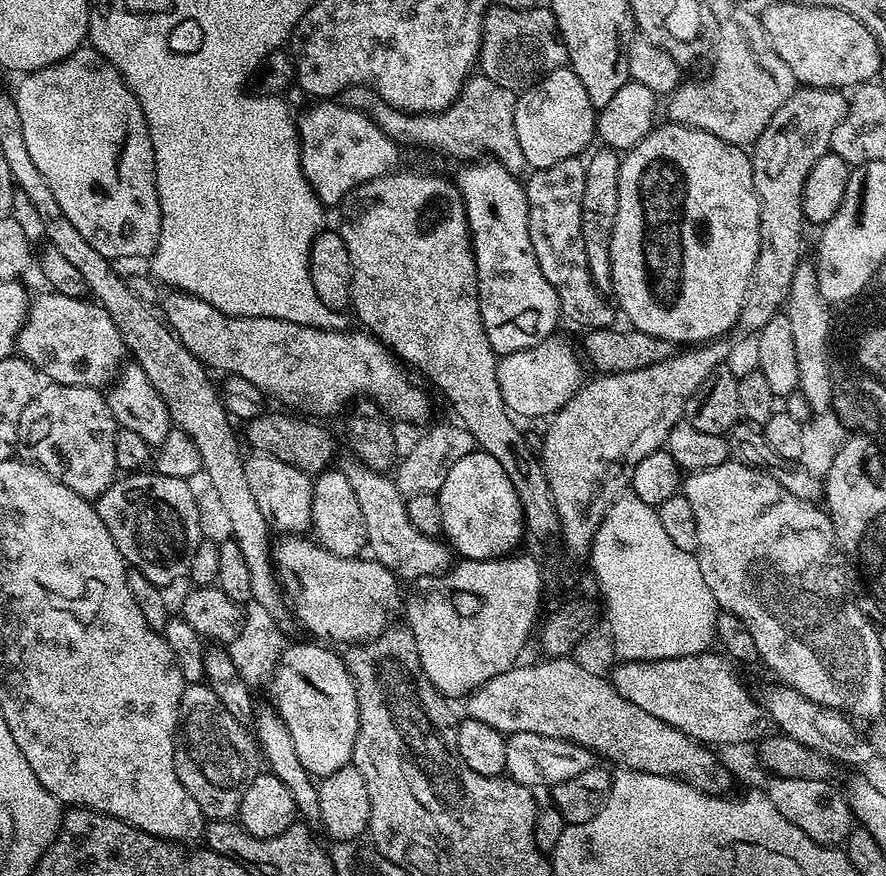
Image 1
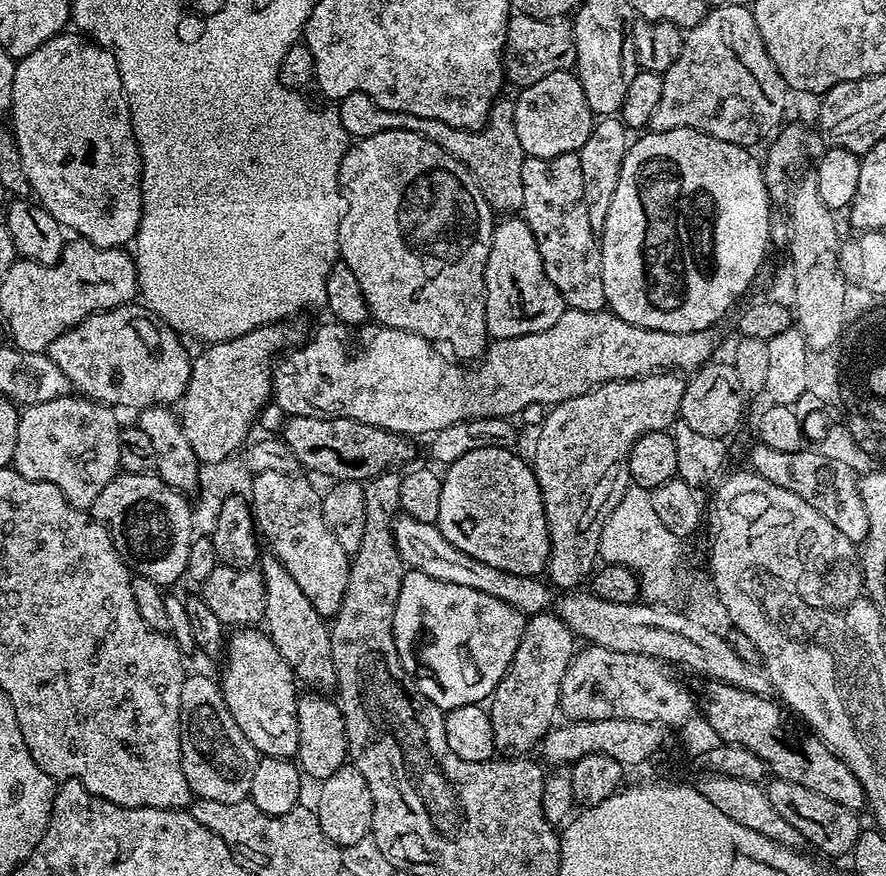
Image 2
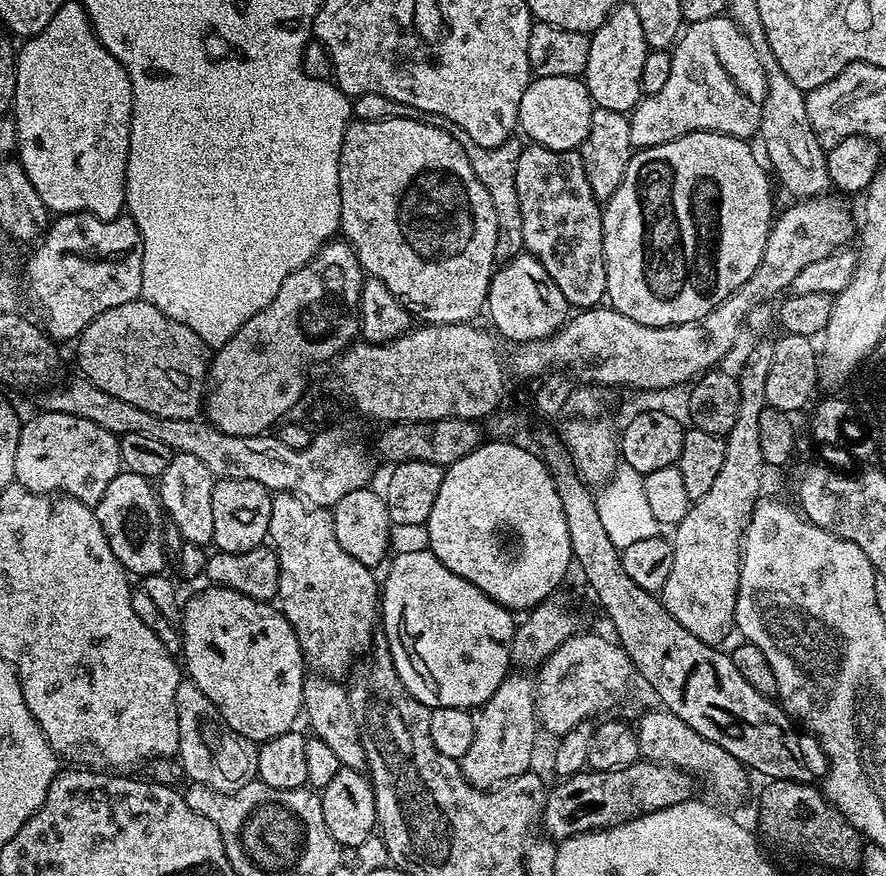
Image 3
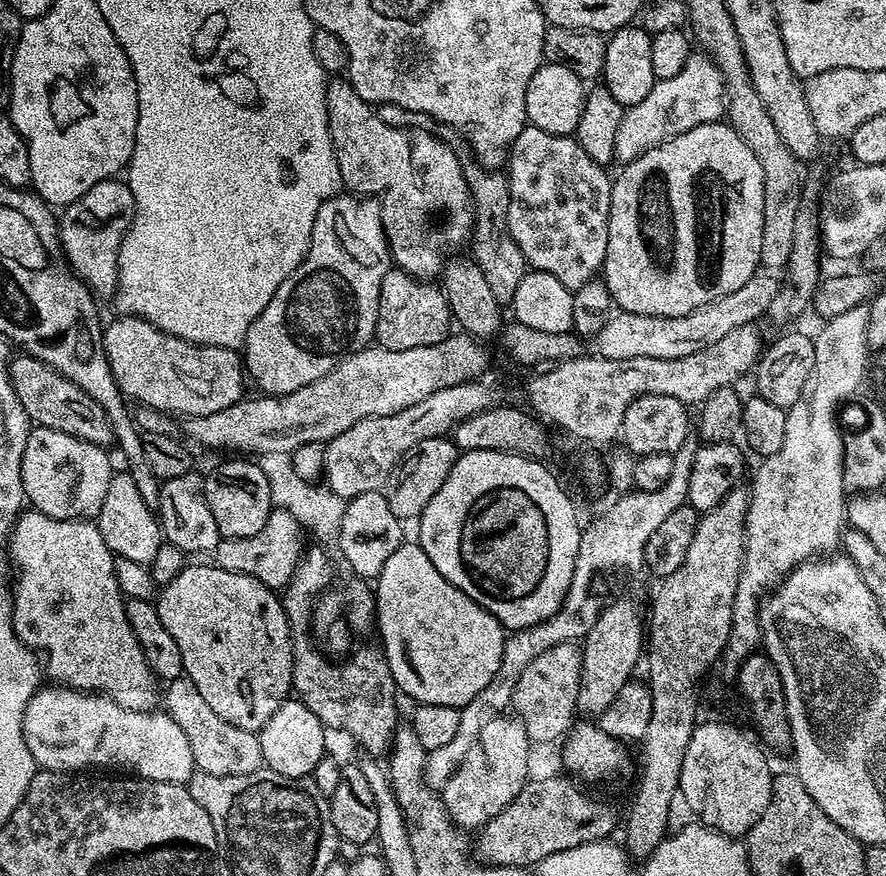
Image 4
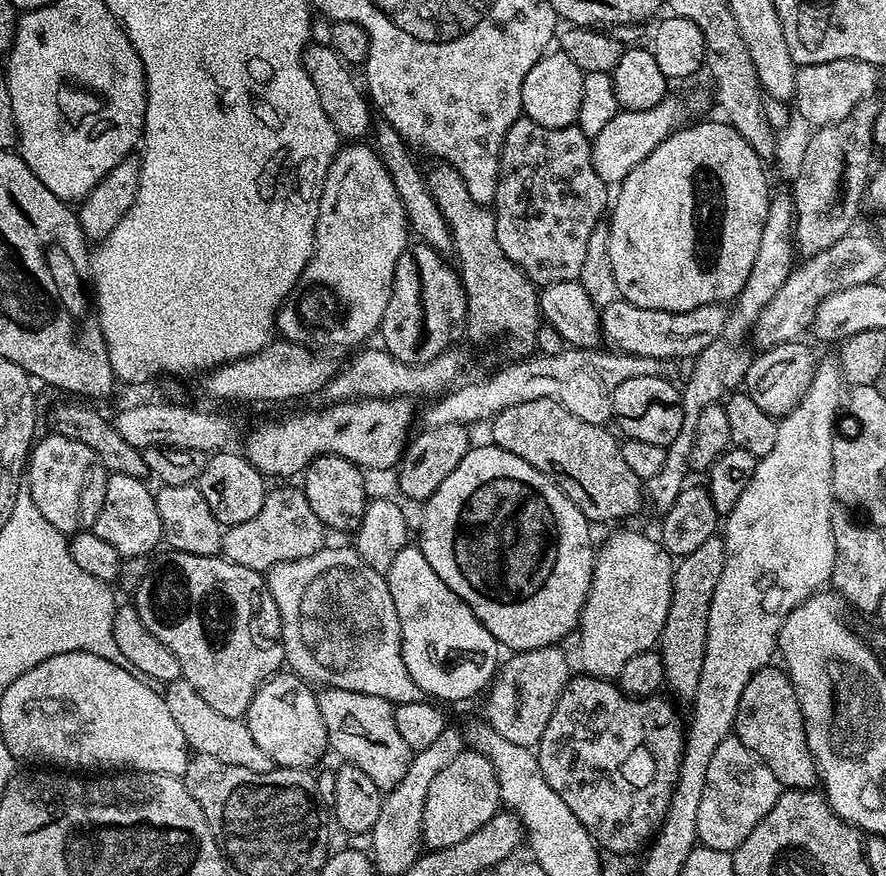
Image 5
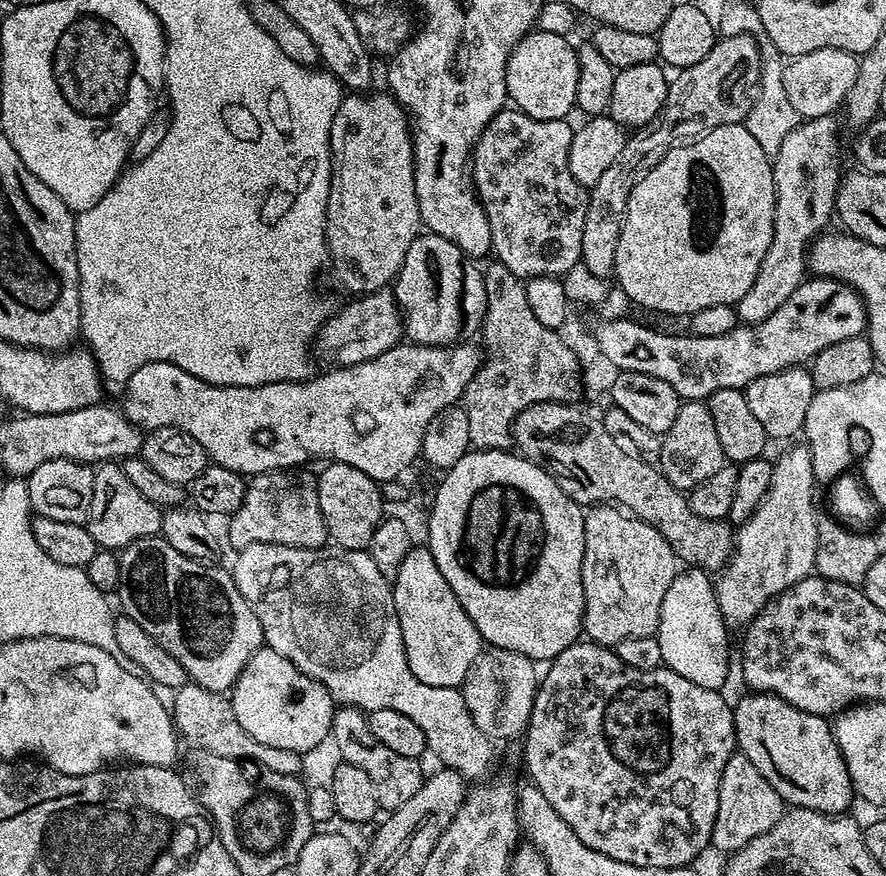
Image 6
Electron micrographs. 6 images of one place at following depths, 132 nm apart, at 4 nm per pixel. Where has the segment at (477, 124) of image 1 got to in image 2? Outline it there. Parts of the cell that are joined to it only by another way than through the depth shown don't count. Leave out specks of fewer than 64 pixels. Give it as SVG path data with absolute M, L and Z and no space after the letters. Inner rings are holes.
M361 92L346 94L346 98L339 100L336 113L340 119L340 126L346 129L349 137L352 138L378 134L387 128L405 128L425 136L428 140L433 140L470 169L493 213L516 214L524 207L522 166L526 157L522 150L522 142L518 142L518 130L514 126L515 103L511 99L504 99L497 99L492 105L492 113L488 115L488 121L483 128L475 130L455 128L434 118L418 118L402 112L387 112L374 102L374 98L370 98L370 94Z

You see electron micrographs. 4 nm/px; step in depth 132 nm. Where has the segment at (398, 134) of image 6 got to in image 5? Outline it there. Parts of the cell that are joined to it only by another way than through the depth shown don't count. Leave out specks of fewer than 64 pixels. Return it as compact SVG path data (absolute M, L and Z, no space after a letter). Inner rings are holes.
M348 142L337 151L319 192L316 247L312 249L306 270L302 270L298 282L276 316L275 331L294 344L311 346L316 350L355 349L365 343L363 340L371 332L373 335L379 329L382 314L386 314L394 270L398 266L398 258L402 258L404 249L409 247L410 229L402 198L398 196L382 158L371 143L364 143L368 142Z

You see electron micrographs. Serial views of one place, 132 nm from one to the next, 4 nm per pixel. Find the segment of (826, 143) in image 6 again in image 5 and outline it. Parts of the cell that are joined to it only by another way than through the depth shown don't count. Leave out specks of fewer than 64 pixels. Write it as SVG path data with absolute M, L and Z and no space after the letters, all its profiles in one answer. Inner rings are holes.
M788 194L773 195L768 205L766 222L762 226L762 242L758 246L758 258L754 258L750 278L746 278L746 286L742 286L739 296L734 301L736 309L732 308L729 311L721 336L695 357L696 369L693 370L688 381L682 384L680 394L680 405L684 411L682 430L678 438L674 438L674 442L668 445L666 462L663 463L662 470L651 480L645 481L644 489L647 499L658 510L657 513L667 512L687 483L686 476L688 472L690 473L694 450L694 434L698 430L698 418L702 418L702 410L706 410L706 406L711 404L721 403L744 384L744 375L747 374L748 367L753 361L753 357L748 356L744 339L747 336L749 339L753 335L762 310L766 310L766 306L778 294L778 290L782 290L797 260L793 200Z

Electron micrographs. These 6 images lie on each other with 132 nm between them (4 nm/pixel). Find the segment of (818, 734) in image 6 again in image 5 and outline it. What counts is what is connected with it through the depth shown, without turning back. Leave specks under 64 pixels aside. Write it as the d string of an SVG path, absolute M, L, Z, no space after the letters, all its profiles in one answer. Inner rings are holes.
M769 666L758 670L754 674L754 678L750 678L750 682L746 682L746 690L742 690L742 698L738 702L734 734L772 771L774 778L778 778L778 782L785 789L815 789L817 787L816 760L812 757L812 751L804 733L804 715L796 697L796 687L793 686L792 679L788 677L788 673L783 667Z

